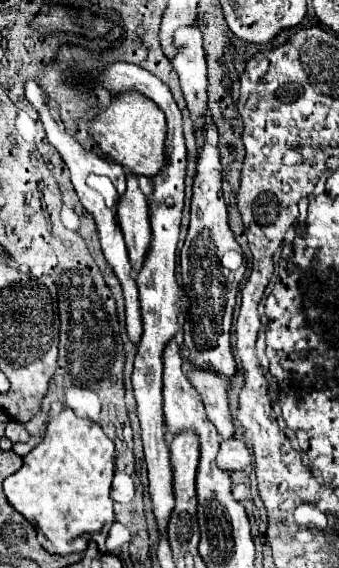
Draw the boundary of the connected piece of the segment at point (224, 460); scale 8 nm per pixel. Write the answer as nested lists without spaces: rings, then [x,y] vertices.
[[[228,439],[220,443],[220,451],[216,457],[216,465],[224,471],[240,471],[250,467],[250,451],[240,439]]]

